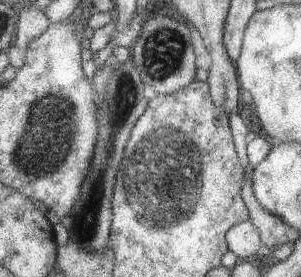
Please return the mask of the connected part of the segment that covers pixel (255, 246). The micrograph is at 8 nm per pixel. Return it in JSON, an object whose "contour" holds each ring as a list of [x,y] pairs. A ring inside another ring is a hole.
{"contour":[[[250,219],[228,230],[228,243],[230,250],[241,258],[253,258],[265,252],[263,236]]]}

